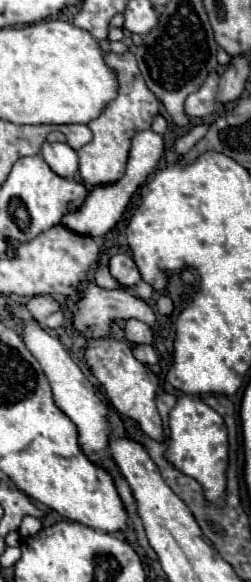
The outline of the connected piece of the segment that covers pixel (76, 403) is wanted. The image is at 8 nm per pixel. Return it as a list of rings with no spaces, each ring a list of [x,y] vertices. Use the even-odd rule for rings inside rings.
[[[33,319],[25,321],[25,325],[23,325],[23,341],[25,341],[27,349],[35,355],[35,359],[41,363],[41,367],[43,367],[49,383],[51,383],[55,405],[77,425],[81,449],[87,453],[87,457],[91,461],[95,461],[95,463],[99,463],[107,469],[113,469],[113,463],[107,461],[105,451],[103,451],[105,445],[109,443],[109,431],[111,431],[109,423],[107,423],[107,407],[95,395],[95,387],[91,385],[91,381],[73,363],[73,359],[69,357],[69,353],[61,345],[61,341],[57,337],[51,337],[47,331],[43,331]]]

